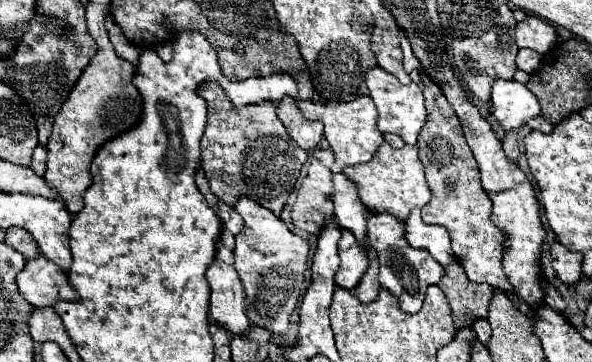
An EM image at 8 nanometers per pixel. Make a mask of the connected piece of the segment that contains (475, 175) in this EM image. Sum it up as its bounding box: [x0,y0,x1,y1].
[418,73,514,293]

